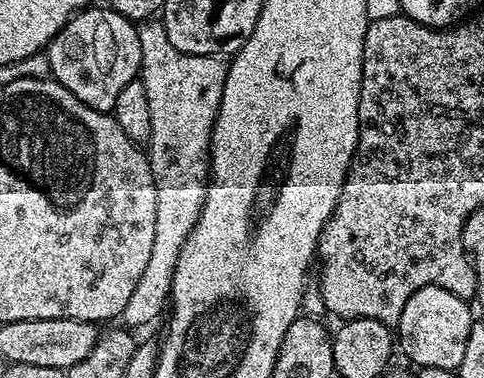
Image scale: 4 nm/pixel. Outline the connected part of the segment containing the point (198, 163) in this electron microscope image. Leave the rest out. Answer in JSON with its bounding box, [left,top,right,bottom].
[122,19,228,325]

